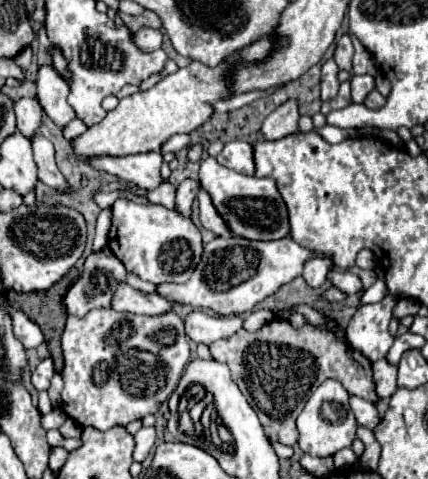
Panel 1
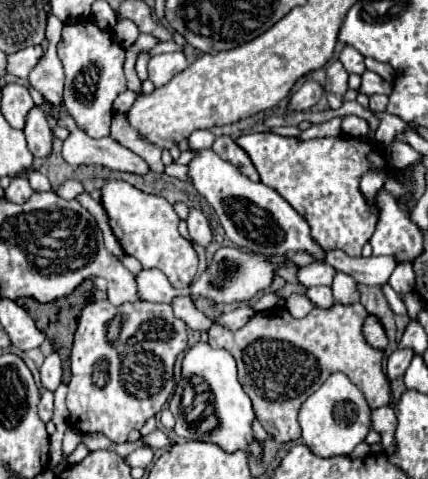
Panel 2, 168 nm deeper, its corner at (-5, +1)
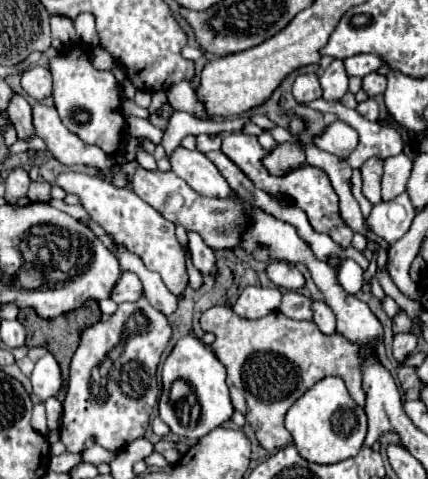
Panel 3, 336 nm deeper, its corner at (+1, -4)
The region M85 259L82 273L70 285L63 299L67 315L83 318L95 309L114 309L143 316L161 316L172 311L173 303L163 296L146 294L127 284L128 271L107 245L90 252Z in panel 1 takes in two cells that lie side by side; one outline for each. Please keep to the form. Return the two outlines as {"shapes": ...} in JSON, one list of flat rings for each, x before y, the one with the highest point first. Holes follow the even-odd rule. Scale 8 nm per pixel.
{"shapes":[[[107,245,98,251,90,252,90,255,85,259,82,273,70,285,63,299,67,315,78,318,83,318,86,314,90,313,90,310,111,309,111,302,113,302,113,296,117,292,118,285,127,283,128,277,128,271,124,264,116,258]],[[127,283,118,285,111,304,111,309,116,311,143,316,161,316,171,312,173,305,163,296,140,292]]]}

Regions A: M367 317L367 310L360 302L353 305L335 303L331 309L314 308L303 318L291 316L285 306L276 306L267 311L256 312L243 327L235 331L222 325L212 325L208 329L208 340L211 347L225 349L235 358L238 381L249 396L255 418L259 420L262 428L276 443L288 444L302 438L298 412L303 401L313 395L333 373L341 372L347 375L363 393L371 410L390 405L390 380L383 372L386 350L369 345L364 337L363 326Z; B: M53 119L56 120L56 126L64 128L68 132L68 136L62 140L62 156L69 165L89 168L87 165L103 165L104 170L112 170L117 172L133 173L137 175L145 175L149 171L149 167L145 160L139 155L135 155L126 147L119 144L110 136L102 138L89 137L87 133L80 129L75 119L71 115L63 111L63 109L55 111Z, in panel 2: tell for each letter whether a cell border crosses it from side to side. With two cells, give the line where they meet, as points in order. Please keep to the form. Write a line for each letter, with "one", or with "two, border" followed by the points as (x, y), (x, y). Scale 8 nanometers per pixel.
A: one
B: one

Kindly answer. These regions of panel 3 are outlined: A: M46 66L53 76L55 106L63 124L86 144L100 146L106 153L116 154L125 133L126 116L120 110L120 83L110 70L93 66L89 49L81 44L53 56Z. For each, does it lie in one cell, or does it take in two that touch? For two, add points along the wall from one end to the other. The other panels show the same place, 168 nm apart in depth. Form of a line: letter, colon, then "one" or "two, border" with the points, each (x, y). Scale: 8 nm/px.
A: one

